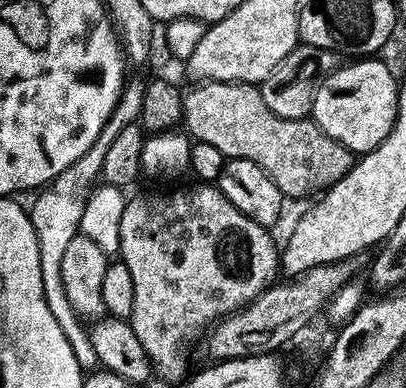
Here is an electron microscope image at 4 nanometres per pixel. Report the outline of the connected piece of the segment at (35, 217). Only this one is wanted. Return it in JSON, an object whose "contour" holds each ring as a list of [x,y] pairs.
{"contour":[[[129,81],[125,85],[119,102],[111,112],[105,126],[99,131],[98,138],[95,139],[90,150],[78,162],[68,167],[63,174],[56,177],[52,184],[45,187],[37,195],[39,197],[35,200],[32,208],[30,206],[28,212],[31,225],[34,226],[35,234],[38,236],[43,294],[46,295],[47,305],[58,321],[58,326],[61,326],[62,332],[66,334],[67,341],[70,342],[71,349],[74,350],[74,356],[78,358],[80,368],[86,372],[95,369],[99,360],[94,351],[93,343],[90,342],[87,327],[82,326],[83,321],[73,307],[70,306],[69,299],[66,298],[65,286],[61,276],[63,253],[67,249],[67,244],[79,233],[83,210],[90,193],[89,188],[93,185],[92,180],[100,176],[102,161],[106,158],[107,147],[114,142],[119,130],[139,119],[142,98],[144,97],[144,85],[143,81]]]}

